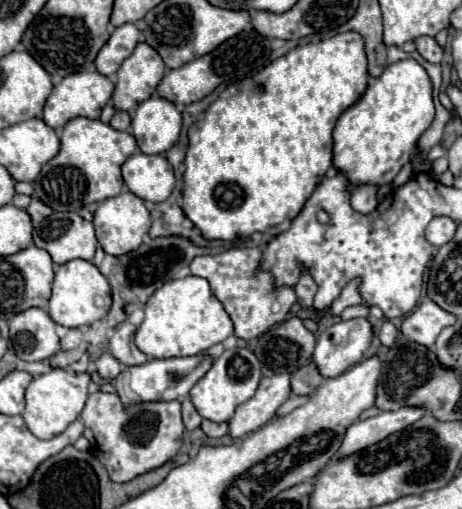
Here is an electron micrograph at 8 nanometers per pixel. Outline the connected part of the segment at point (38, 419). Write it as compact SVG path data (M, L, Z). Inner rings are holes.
M52 368L46 374L36 376L30 386L26 388L26 408L22 412L22 418L28 426L28 430L42 440L48 440L68 428L70 422L74 422L80 412L86 406L88 400L88 384L90 384L90 374L82 372L68 372L62 368Z

